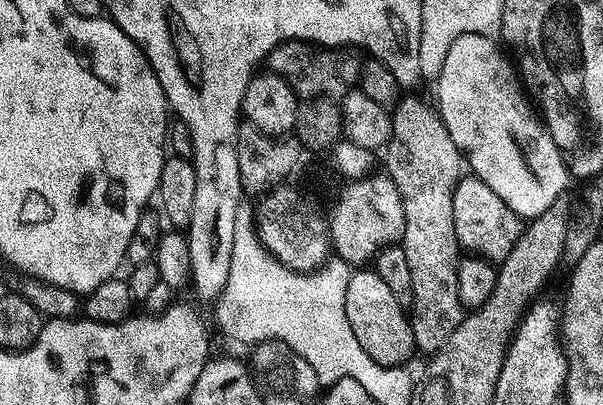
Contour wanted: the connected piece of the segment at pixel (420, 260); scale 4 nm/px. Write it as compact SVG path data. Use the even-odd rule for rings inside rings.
M418 95L403 96L398 104L393 106L390 119L392 131L390 132L389 141L384 146L384 154L386 153L384 172L387 177L392 178L396 183L396 191L400 191L400 199L404 207L404 235L402 236L400 244L404 255L408 259L408 271L412 271L412 299L414 301L408 306L408 316L410 326L414 332L414 344L419 350L427 349L427 351L433 351L448 339L448 335L452 335L452 331L456 331L456 327L460 324L464 316L464 310L460 303L460 291L456 291L456 271L458 270L458 262L460 260L460 246L456 239L456 227L452 223L452 195L456 191L459 181L464 176L464 158L460 150L456 147L456 143L452 143L452 135L448 135L448 127L444 127L442 117L439 115L437 108L431 102L429 105L428 102L421 101L420 98L414 96Z

